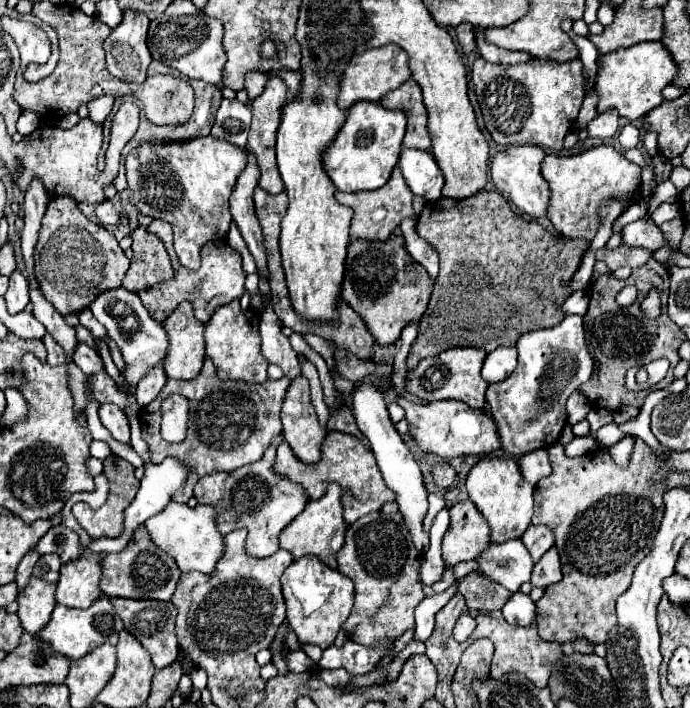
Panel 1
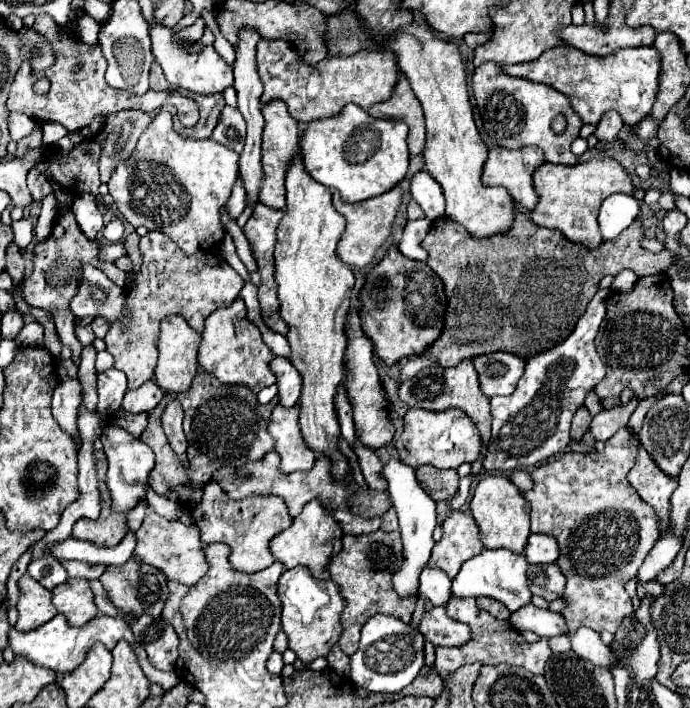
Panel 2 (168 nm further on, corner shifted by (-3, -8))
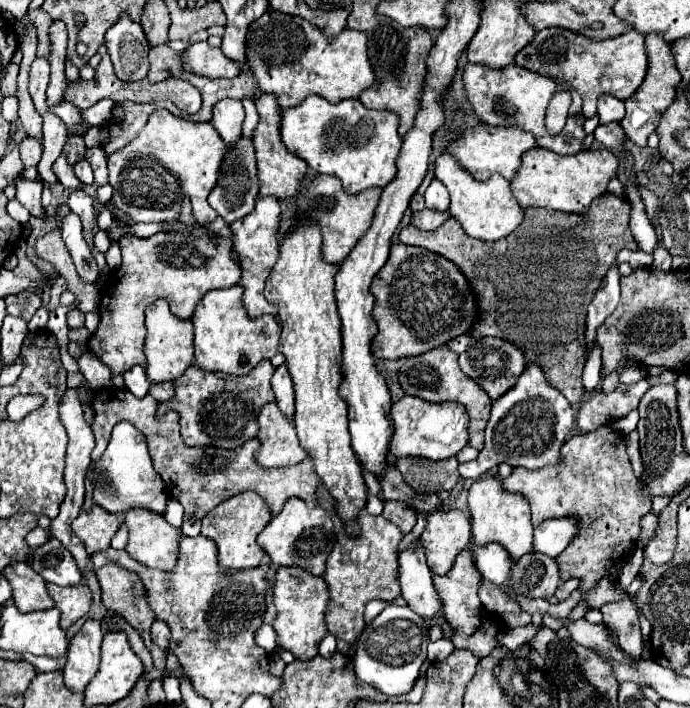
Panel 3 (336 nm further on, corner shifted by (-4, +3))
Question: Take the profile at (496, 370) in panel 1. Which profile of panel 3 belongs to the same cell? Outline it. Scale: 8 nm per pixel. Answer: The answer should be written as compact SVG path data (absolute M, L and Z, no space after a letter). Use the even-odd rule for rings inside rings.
M458 336L452 342L448 342L446 346L454 352L458 352L458 362L462 368L466 368L466 376L470 376L472 380L478 382L478 386L482 390L486 390L486 394L490 396L490 400L498 400L498 396L506 394L516 382L518 376L524 372L526 362L522 352L518 352L518 348L514 348L512 344L498 340L498 338L474 338L474 336Z

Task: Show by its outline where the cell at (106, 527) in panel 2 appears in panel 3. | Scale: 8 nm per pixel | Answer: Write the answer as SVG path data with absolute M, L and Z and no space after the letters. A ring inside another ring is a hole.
M86 480L86 496L82 504L82 512L76 520L72 520L72 532L82 538L82 544L90 556L98 550L106 550L110 546L110 538L116 534L120 526L120 518L96 506L92 502L92 484Z

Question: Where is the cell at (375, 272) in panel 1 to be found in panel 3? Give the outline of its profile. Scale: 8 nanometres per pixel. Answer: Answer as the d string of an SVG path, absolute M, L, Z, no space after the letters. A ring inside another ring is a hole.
M392 244L388 262L380 268L370 286L370 292L376 298L372 316L378 324L370 350L376 358L398 360L420 356L448 344L454 336L468 334L478 322L478 304L462 270L454 262L426 248Z

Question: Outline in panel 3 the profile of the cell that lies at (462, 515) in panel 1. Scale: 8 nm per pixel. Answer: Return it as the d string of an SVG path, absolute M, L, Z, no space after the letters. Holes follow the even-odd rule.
M434 510L426 516L426 520L428 524L418 546L424 548L430 570L442 576L454 564L456 554L470 544L470 518L464 516L462 510Z

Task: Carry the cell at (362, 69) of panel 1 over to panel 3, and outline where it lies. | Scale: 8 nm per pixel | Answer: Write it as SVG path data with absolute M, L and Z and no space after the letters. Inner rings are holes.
M268 10L250 24L246 36L246 62L250 72L258 78L260 90L274 94L280 108L292 108L310 94L318 94L328 102L358 98L362 90L374 84L374 70L368 60L366 36L362 32L346 28L338 36L326 38L314 24L274 10Z

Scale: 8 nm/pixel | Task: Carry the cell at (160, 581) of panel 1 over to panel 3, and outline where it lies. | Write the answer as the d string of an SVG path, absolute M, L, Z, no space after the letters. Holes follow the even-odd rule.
M106 564L102 568L96 570L96 576L98 576L98 582L100 582L100 588L102 588L102 602L104 606L110 610L110 612L116 612L120 616L126 618L126 622L130 626L134 626L142 638L144 638L144 644L146 648L150 650L150 656L154 660L154 668L166 672L166 650L158 648L152 640L150 640L150 626L154 622L154 612L148 608L146 604L146 590L142 588L142 580L138 578L138 574L134 572L128 572L124 568L120 568L118 564Z

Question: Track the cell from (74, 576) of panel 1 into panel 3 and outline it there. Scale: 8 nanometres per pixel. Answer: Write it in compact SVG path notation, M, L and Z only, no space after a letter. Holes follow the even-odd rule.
M48 584L48 594L54 600L54 606L62 612L62 618L60 618L62 630L68 630L78 618L86 616L92 604L92 594L86 584L68 586L68 588Z

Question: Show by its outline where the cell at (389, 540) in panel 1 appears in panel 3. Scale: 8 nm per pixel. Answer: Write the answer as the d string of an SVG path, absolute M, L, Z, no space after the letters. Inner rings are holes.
M370 514L358 516L358 524L362 528L362 534L358 538L348 536L344 530L336 534L336 544L328 556L326 572L322 576L330 592L326 610L326 628L338 640L344 640L348 644L354 642L354 638L364 628L362 616L366 602L374 598L394 600L396 596L400 596L400 586L396 580L398 572L396 548L402 540L400 528L382 516L370 516Z

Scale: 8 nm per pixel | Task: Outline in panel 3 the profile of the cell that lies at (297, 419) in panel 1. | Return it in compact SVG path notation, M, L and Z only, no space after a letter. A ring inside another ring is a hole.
M274 402L264 404L258 414L260 448L256 460L264 468L284 468L302 462L308 454L302 450L294 426Z

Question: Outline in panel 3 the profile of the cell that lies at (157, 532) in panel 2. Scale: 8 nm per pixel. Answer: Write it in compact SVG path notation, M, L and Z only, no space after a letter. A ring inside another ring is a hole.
M134 508L124 514L124 524L128 526L126 552L130 554L130 558L148 568L166 572L176 566L178 542L182 534L180 530L170 526L164 516Z

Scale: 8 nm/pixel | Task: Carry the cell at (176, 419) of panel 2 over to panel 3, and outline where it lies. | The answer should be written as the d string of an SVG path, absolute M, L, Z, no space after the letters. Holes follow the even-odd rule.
M104 388L94 392L92 400L92 410L94 410L94 422L92 430L96 436L96 446L91 453L92 460L100 459L102 452L106 450L111 436L113 426L120 421L134 424L148 440L148 452L154 464L154 470L162 476L166 482L168 492L184 506L184 520L190 518L202 518L210 508L216 508L220 502L228 500L234 494L252 490L258 492L272 516L282 510L282 504L288 498L300 498L308 504L314 504L314 492L318 482L318 476L312 468L312 460L306 458L300 464L288 466L288 468L262 468L254 460L254 452L258 450L258 440L250 438L246 444L234 448L234 450L224 450L224 448L190 448L182 442L180 436L180 426L178 426L178 412L168 410L162 418L158 416L158 402L148 394L144 398L134 398L126 390L118 388Z

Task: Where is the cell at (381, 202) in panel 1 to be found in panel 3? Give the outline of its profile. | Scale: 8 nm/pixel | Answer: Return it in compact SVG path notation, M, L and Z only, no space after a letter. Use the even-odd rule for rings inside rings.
M312 174L310 182L304 184L296 196L282 202L282 214L280 214L280 240L288 236L294 226L306 222L316 222L322 230L322 258L328 264L340 264L350 250L356 246L356 242L362 238L362 232L370 228L374 210L380 200L380 188L370 188L360 194L348 194L342 190L340 180L336 176L326 174Z

